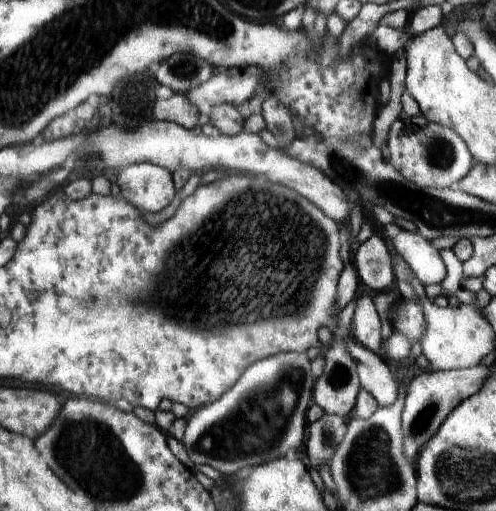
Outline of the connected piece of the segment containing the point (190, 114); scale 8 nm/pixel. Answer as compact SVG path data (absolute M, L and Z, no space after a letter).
M173 93L169 99L159 98L155 102L155 121L175 122L185 130L197 130L200 112L183 93Z

